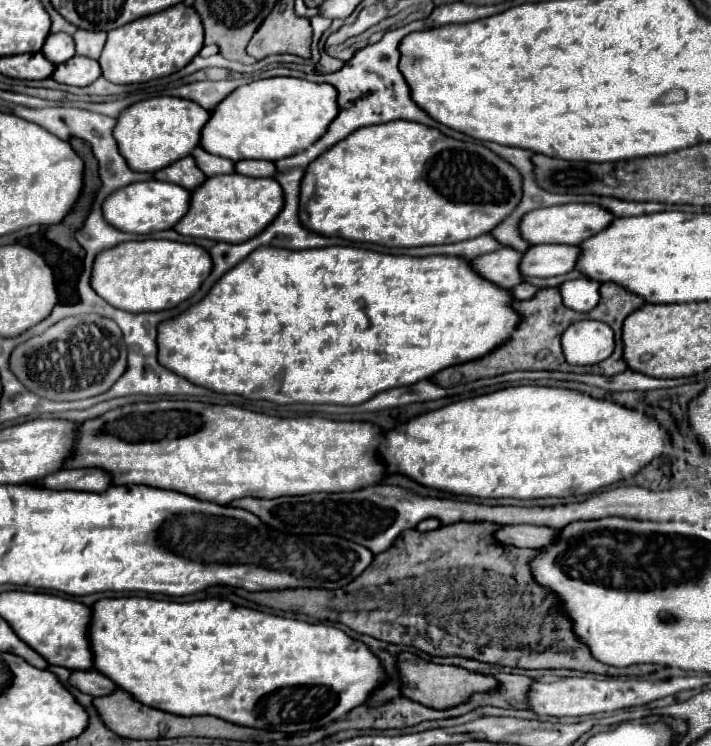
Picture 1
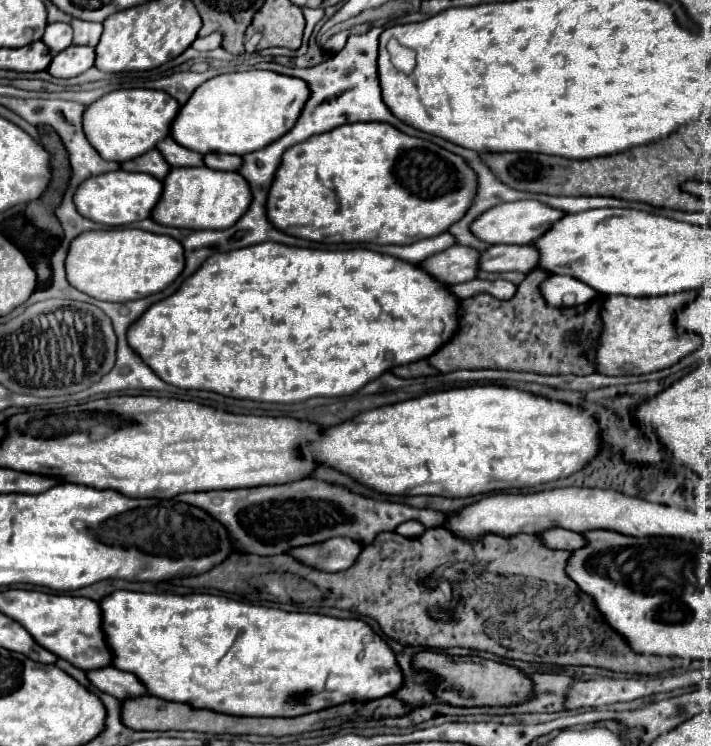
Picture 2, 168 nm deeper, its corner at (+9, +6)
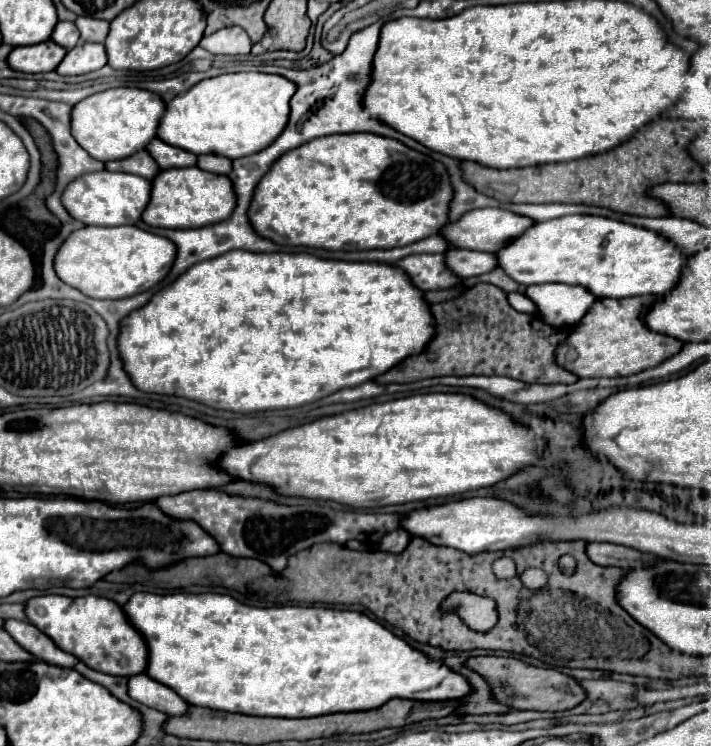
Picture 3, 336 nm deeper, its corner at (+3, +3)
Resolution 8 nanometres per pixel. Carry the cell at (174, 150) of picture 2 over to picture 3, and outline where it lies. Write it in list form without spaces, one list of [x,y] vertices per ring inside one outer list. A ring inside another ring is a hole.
[[[152,138],[146,144],[148,154],[158,162],[160,168],[184,168],[184,166],[196,166],[196,156],[188,150],[170,146],[162,142],[160,138]]]

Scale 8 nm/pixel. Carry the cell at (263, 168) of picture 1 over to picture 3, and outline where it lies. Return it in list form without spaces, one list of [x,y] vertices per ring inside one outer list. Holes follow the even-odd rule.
[[[216,154],[198,156],[196,166],[206,170],[206,172],[214,172],[214,174],[228,174],[230,172],[230,160],[222,158],[222,156],[216,156]]]

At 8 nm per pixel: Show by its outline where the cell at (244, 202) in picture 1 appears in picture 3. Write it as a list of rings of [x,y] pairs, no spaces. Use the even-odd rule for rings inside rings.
[[[198,166],[160,170],[152,180],[150,202],[142,212],[142,220],[148,226],[158,228],[198,228],[214,222],[222,222],[226,214],[234,210],[234,190],[228,176],[210,174]]]

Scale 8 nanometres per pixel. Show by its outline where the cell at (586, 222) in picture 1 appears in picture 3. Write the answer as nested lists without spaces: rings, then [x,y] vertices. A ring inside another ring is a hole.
[[[476,208],[476,210],[470,210],[466,214],[462,214],[460,220],[448,222],[446,226],[442,226],[438,234],[448,244],[452,244],[456,248],[468,248],[468,250],[478,250],[478,252],[494,254],[500,248],[504,248],[506,242],[512,242],[512,238],[516,238],[526,228],[530,228],[530,224],[532,224],[530,218],[512,214],[512,212],[502,210],[502,208]]]

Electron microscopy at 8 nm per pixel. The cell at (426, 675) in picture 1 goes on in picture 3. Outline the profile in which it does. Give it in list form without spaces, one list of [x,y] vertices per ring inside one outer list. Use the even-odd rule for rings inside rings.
[[[478,656],[468,660],[468,668],[482,674],[494,688],[494,696],[498,702],[514,706],[518,710],[570,710],[586,700],[586,690],[580,682],[568,674],[550,668],[536,668],[516,658],[498,658],[498,656]]]

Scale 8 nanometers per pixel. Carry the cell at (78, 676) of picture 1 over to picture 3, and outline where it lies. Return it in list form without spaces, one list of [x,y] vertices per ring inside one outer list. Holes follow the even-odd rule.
[[[148,674],[132,676],[128,682],[128,690],[134,700],[138,700],[150,708],[162,710],[168,716],[176,716],[176,714],[184,716],[190,710],[190,704],[184,698],[180,698],[168,686],[152,680]]]

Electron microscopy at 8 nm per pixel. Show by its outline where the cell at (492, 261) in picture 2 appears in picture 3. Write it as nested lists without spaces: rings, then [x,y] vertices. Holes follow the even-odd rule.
[[[446,250],[444,254],[446,268],[456,274],[460,280],[466,280],[470,276],[480,276],[484,272],[490,272],[496,268],[496,256],[486,252],[474,252],[474,250]]]

